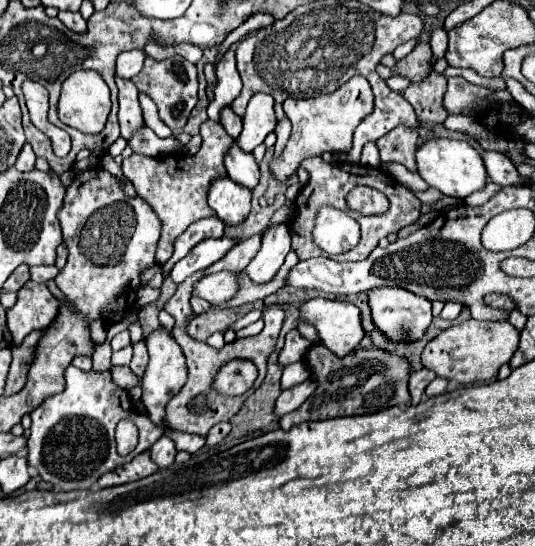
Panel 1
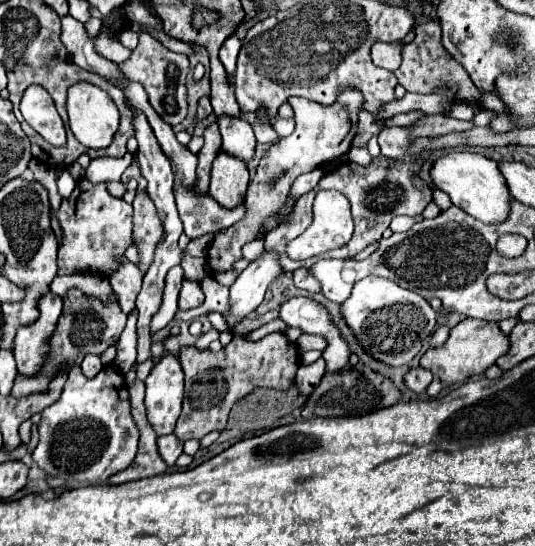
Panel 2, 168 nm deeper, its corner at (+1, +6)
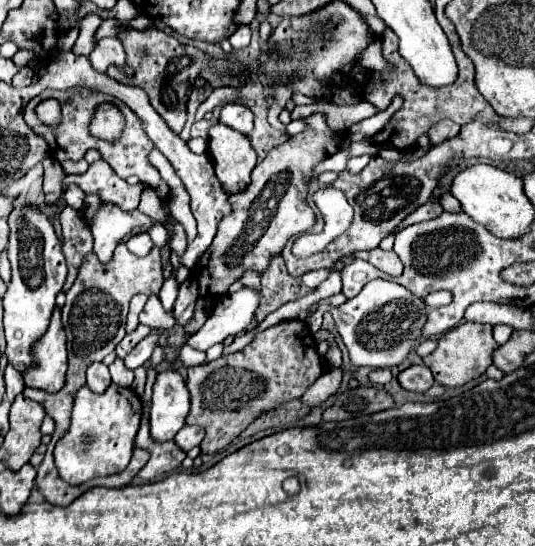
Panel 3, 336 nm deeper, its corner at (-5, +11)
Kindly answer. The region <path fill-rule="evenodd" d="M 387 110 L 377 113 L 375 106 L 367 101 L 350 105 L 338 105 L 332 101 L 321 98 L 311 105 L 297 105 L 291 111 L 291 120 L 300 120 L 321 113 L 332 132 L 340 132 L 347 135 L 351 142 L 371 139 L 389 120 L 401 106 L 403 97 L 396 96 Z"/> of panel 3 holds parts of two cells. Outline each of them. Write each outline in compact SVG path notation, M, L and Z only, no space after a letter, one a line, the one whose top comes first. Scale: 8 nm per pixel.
M396 96L391 102L387 110L365 118L357 124L352 124L351 128L348 129L348 139L351 142L361 142L366 138L371 139L379 130L382 130L383 126L391 120L391 116L403 106L403 97Z
M321 98L321 100L315 100L311 105L295 106L291 111L291 120L306 120L308 116L318 113L325 117L330 131L347 135L352 124L357 124L375 115L377 110L373 104L362 101L361 98L356 104L350 105L338 105Z

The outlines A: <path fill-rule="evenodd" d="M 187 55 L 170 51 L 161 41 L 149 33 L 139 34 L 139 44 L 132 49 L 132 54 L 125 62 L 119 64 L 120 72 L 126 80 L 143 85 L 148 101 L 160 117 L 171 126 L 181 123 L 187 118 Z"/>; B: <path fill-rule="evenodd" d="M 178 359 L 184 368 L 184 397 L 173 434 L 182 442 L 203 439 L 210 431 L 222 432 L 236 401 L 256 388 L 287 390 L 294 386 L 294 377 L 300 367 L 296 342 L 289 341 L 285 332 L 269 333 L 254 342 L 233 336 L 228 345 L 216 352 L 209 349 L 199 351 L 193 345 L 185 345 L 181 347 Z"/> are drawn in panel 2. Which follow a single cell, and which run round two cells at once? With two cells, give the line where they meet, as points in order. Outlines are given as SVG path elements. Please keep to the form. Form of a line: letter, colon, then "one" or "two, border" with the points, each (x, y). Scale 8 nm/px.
A: one
B: one

